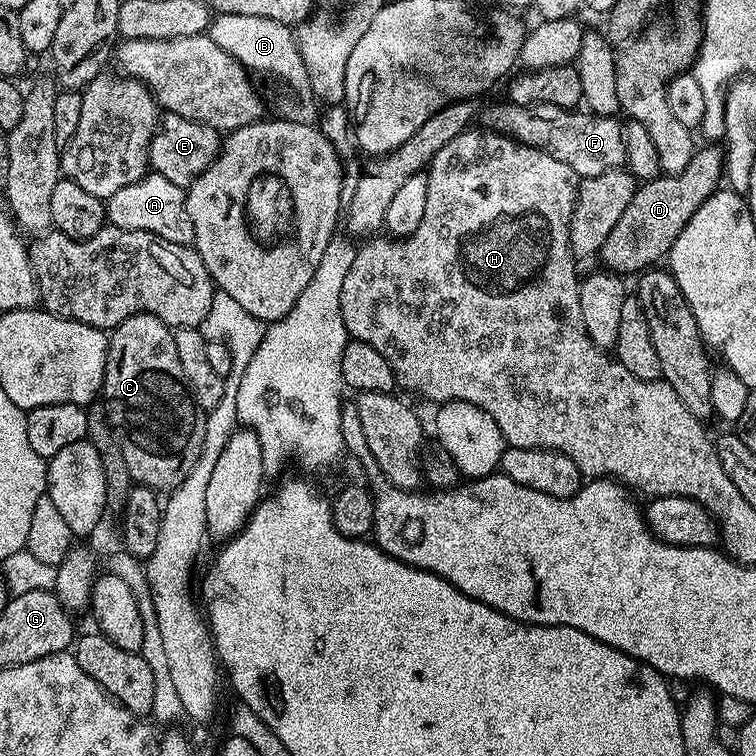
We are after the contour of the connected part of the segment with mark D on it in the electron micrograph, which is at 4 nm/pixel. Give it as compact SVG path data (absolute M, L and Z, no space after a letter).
M716 146L697 147L690 158L690 166L676 176L661 174L654 180L643 181L637 187L630 206L626 206L622 218L618 218L614 230L610 230L606 242L602 242L598 253L605 269L617 274L633 272L639 274L659 265L674 246L678 234L690 222L694 210L706 202L721 187L724 180L724 152Z

